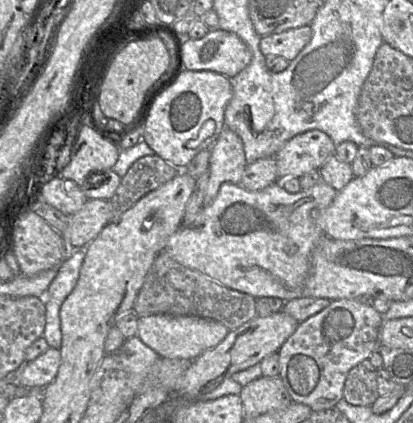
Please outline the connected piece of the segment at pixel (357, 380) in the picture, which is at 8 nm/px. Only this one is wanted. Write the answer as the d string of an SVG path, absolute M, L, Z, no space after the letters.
M366 359L348 372L343 399L354 406L371 406L379 396L377 369Z

